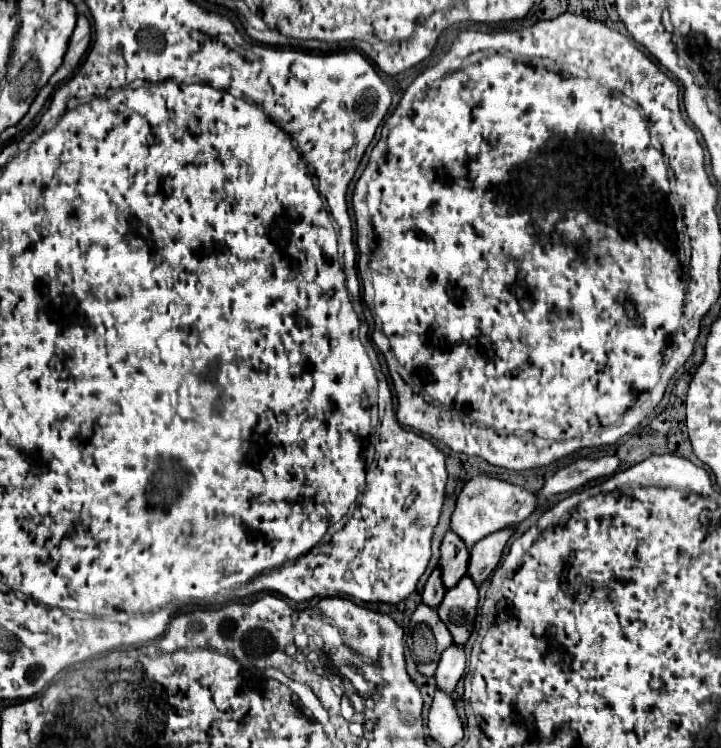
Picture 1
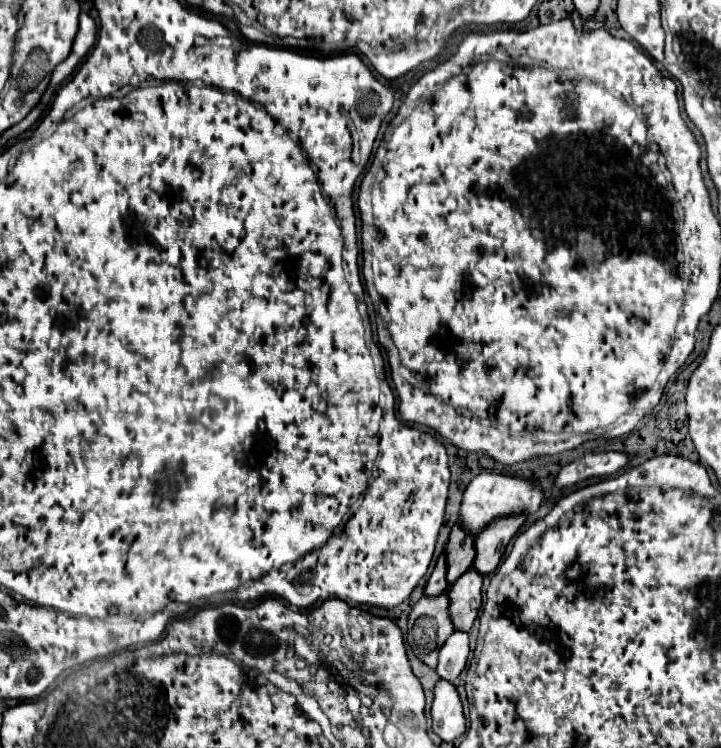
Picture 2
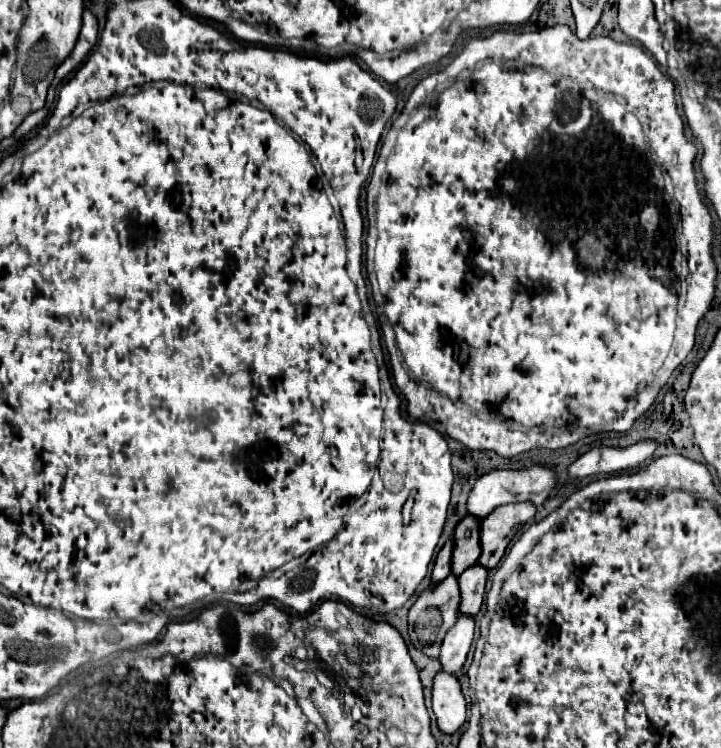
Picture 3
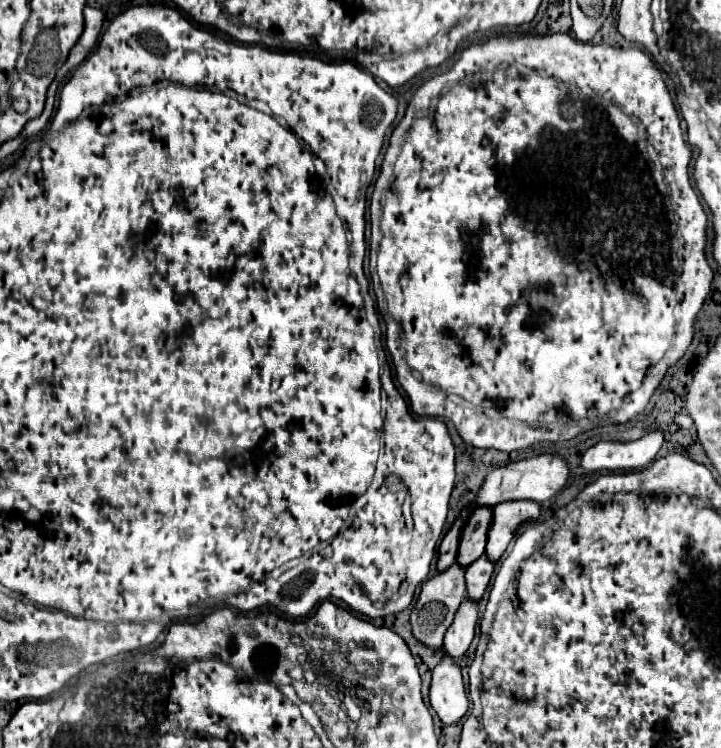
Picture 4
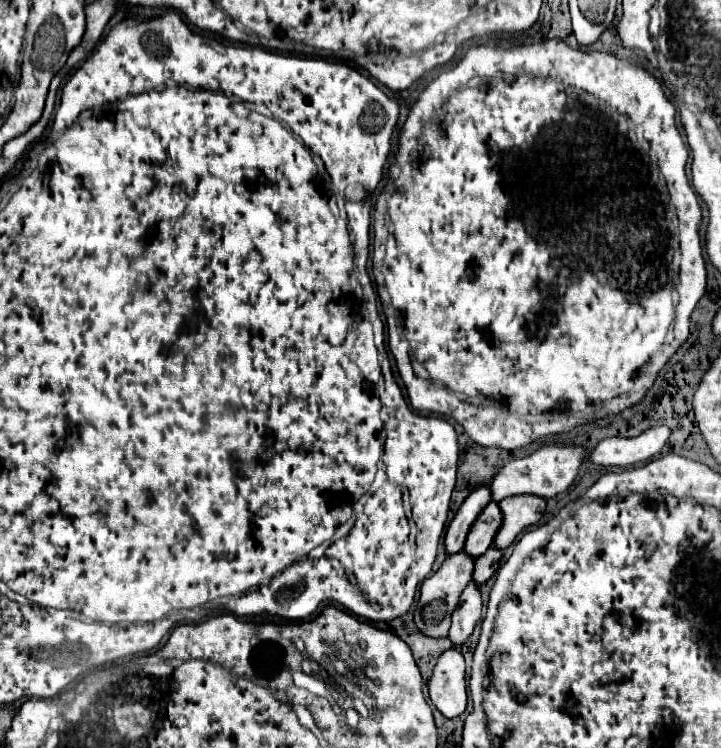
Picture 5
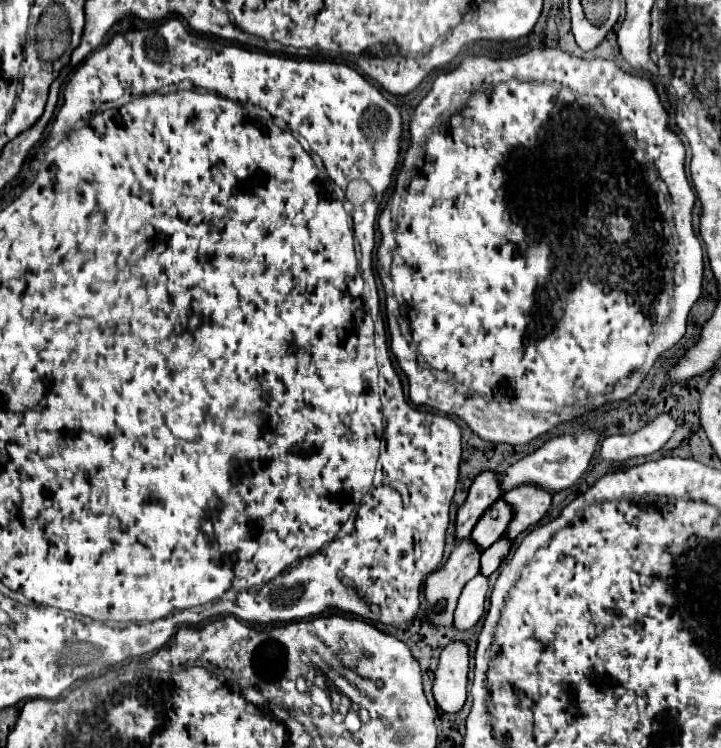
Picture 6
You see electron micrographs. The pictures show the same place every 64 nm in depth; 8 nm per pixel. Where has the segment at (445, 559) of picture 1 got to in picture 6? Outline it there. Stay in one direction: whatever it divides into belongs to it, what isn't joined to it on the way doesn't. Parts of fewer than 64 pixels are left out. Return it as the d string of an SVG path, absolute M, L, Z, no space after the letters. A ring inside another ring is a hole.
M500 498L480 516L480 520L476 522L476 526L470 534L470 540L474 544L480 544L482 550L490 548L496 540L502 538L502 534L508 526L508 520L512 520L512 508Z

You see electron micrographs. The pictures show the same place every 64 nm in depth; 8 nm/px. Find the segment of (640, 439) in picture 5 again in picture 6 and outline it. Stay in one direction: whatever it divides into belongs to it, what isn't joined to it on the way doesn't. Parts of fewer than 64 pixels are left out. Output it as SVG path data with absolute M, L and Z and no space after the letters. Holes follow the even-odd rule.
M662 414L634 434L604 438L598 456L606 462L626 462L628 458L654 454L668 442L674 430L676 422L668 414Z

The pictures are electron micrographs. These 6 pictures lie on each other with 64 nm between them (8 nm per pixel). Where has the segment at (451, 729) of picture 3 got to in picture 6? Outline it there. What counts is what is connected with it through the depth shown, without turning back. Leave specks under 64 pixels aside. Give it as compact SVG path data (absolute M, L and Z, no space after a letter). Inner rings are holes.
M450 642L442 654L438 670L434 672L432 696L436 706L446 714L456 714L466 702L468 686L468 644Z

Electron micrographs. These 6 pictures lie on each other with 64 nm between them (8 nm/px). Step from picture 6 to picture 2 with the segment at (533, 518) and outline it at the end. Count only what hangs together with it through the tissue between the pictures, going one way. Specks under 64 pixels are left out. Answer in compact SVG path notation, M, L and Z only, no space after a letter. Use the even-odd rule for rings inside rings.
M508 516L488 524L484 532L480 532L474 540L476 558L472 568L476 568L476 572L480 572L482 576L494 572L506 552L508 542L512 540L512 536L516 536L524 520L526 516Z

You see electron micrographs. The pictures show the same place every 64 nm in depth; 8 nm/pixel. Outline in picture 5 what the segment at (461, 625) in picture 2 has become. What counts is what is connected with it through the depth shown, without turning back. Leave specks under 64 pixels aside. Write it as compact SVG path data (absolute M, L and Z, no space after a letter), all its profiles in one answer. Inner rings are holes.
M488 548L488 552L484 552L480 558L476 558L476 570L472 572L472 582L478 586L486 584L488 578L496 572L500 558L502 558L502 552L496 548Z

